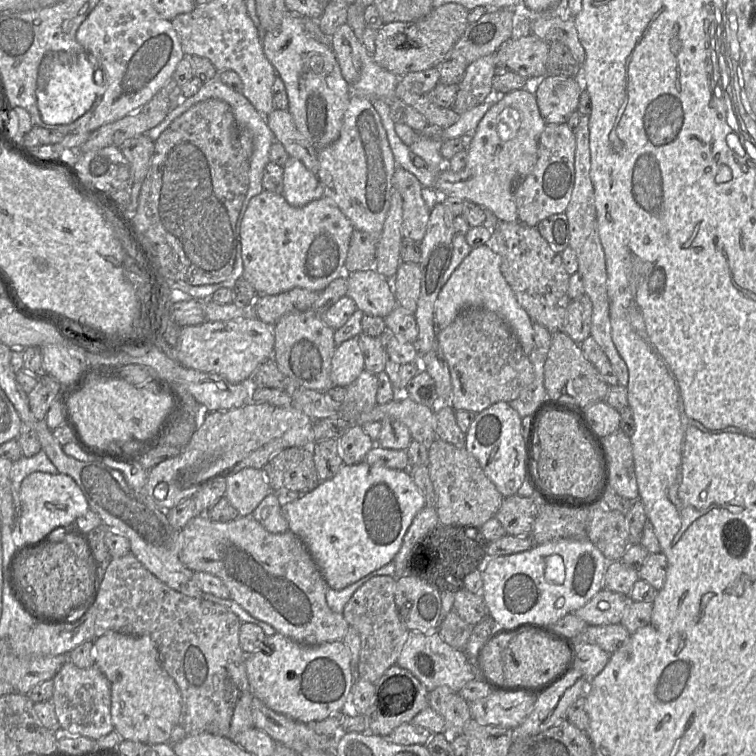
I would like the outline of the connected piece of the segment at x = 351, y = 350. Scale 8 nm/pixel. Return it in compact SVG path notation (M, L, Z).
M357 337L346 340L336 347L331 360L331 384L348 387L365 370L364 356Z

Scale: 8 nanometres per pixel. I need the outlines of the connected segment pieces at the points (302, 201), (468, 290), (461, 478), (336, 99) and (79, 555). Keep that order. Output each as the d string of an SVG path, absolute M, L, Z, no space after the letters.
M289 157L284 165L282 195L290 205L301 207L323 197L324 188L317 174L297 158Z
M492 244L472 249L442 287L434 307L437 329L449 326L463 310L468 308L482 308L496 313L510 326L526 355L529 356L534 350L533 322L518 303L513 290L504 278L500 256L494 251Z
M436 438L428 447L427 466L436 495L436 511L440 525L482 526L489 519L495 517L504 497L486 476L478 461L465 447L456 447L453 444Z
M289 11L278 28L264 32L263 50L284 83L289 101L288 110L299 132L317 151L331 145L339 138L344 113L351 97L351 87L342 76L331 46L310 36L305 29L305 18Z
M70 533L62 542L22 554L15 564L14 578L19 593L34 610L47 618L58 618L86 602L93 588L93 566L84 541Z

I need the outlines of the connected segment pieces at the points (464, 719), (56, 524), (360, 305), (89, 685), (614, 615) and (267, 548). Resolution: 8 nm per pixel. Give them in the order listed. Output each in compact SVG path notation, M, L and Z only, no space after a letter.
M446 686L429 691L428 704L444 718L447 729L445 733L449 735L461 735L465 724L472 718L470 703L459 692L454 692Z
M33 472L20 486L20 539L26 544L35 544L47 535L75 527L75 520L90 508L79 486L68 475Z
M373 267L346 274L348 274L348 287L346 295L354 300L356 307L364 314L385 318L396 307L397 301L392 281L379 274Z
M68 660L53 677L53 685L54 691L51 701L63 734L68 736L84 736L92 740L98 740L114 730L110 713L110 683L97 666L92 665L89 668L79 668Z
M602 588L598 591L583 607L576 610L574 613L586 622L587 625L609 625L618 624L629 609L630 599L629 595L613 592Z
M199 514L192 518L182 529L182 548L179 552L180 561L193 572L208 572L219 577L229 590L230 598L243 607L251 616L271 625L276 632L288 637L298 644L305 646L318 646L328 642L342 641L345 637L349 624L344 616L333 612L326 603L325 593L329 588L316 563L312 559L303 542L291 531L281 534L268 532L252 515L239 516L229 522L215 522L207 517L206 514Z

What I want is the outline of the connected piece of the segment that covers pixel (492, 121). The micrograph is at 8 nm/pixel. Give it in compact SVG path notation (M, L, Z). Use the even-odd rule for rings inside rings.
M526 89L506 93L486 112L471 135L465 168L460 172L441 170L434 189L442 197L454 196L477 204L494 220L518 221L514 188L537 161L539 138L545 125L534 94Z

